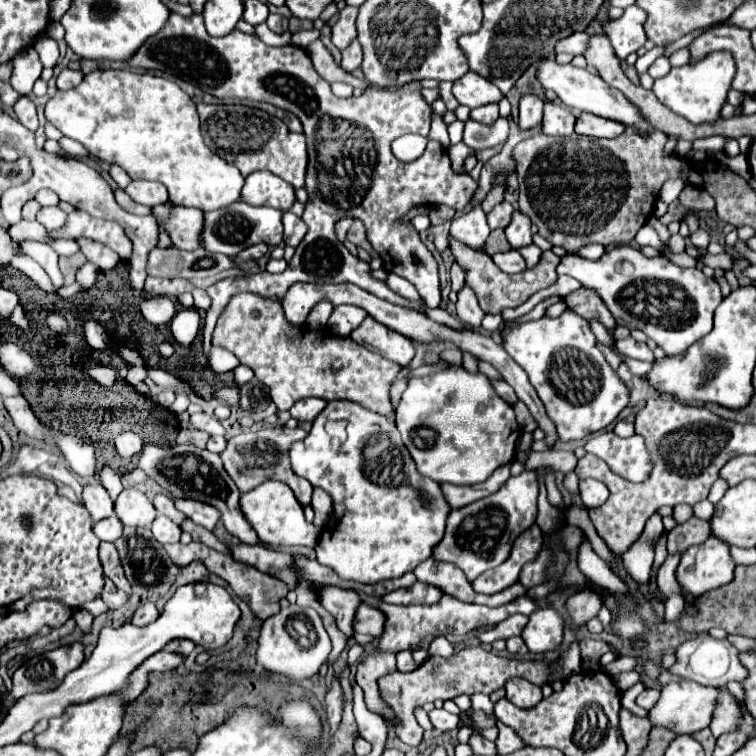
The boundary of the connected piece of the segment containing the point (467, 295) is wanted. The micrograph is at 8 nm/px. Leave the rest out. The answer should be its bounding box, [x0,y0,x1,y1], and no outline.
[456,286,484,328]

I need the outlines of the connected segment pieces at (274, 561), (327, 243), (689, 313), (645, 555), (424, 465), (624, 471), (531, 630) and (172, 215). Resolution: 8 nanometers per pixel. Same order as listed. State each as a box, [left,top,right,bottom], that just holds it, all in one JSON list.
[[226,544,296,590],[128,14,478,358],[556,246,722,354],[622,514,662,584],[396,366,522,484],[586,430,652,482],[522,608,564,652],[152,204,202,250]]

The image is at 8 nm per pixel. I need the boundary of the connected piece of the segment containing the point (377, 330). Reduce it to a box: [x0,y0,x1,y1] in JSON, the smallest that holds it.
[350,316,416,366]

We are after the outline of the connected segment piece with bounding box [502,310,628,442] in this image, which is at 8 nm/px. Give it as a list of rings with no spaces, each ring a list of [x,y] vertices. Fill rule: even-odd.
[[[572,310],[558,318],[540,318],[502,330],[502,336],[504,350],[528,372],[562,442],[582,440],[590,432],[606,428],[628,404],[628,388],[596,348],[588,322]],[[566,396],[576,396],[576,404]]]

